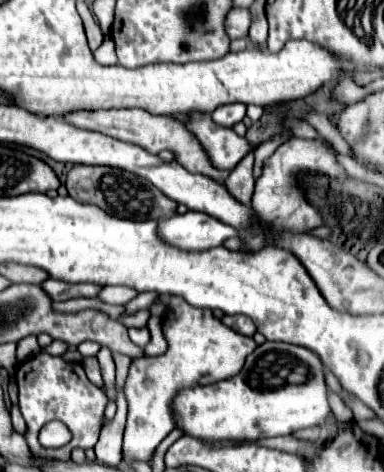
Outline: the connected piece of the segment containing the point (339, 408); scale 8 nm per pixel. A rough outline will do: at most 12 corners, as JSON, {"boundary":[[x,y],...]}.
{"boundary":[[329,390],[332,412],[340,422],[353,418],[340,397]]}

